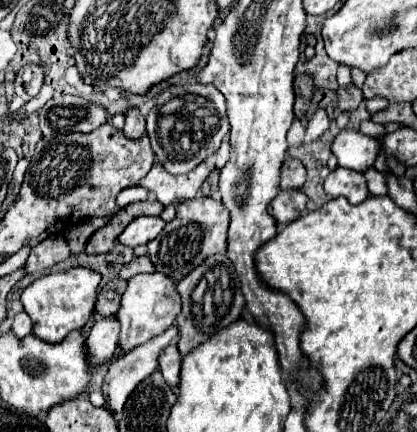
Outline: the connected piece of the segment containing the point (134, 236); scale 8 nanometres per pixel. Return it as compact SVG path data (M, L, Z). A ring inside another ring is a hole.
M153 216L153 218L137 218L133 220L119 236L119 242L129 246L129 248L135 248L135 246L141 246L141 244L147 244L151 242L153 238L157 238L157 234L163 230L165 222L159 218L159 216Z

